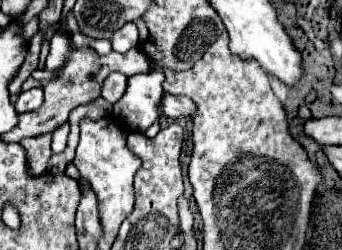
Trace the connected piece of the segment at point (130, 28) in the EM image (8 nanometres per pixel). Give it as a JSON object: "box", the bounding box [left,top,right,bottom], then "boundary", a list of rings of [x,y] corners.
{"box":[110,22,139,53],"boundary":[[[135,22],[126,23],[120,30],[117,30],[110,39],[112,49],[119,53],[126,53],[132,47],[138,45],[139,32]]]}

